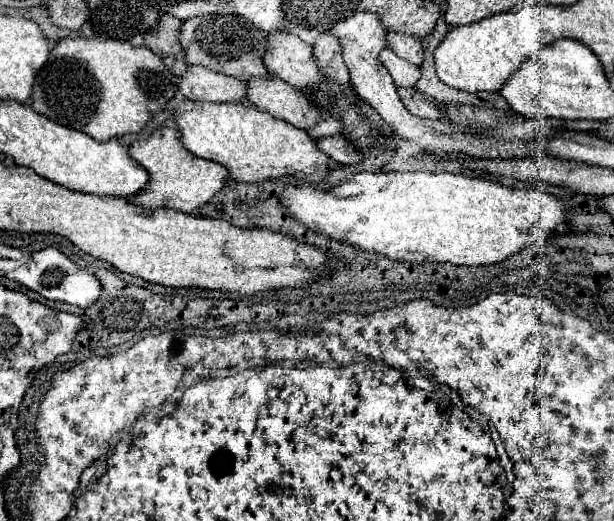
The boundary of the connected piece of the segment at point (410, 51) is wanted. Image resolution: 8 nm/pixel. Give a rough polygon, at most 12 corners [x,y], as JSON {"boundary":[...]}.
{"boundary":[[388,32],[388,46],[404,60],[420,66],[422,38]]}

